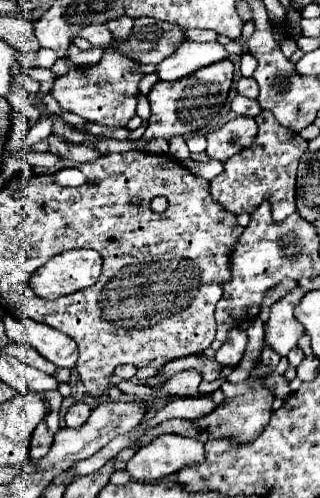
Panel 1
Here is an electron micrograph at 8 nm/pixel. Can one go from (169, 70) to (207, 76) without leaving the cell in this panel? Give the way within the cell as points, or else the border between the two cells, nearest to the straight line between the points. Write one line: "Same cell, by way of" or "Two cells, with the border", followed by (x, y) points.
Two cells, with the border (160, 80), (177, 81), (186, 77), (186, 75), (195, 74), (202, 67), (212, 66), (212, 63), (219, 63), (231, 57)

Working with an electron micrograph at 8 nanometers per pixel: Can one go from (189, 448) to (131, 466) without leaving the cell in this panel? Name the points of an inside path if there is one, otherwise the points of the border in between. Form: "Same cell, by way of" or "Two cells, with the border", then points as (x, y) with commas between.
Same cell, by way of (159, 455)

